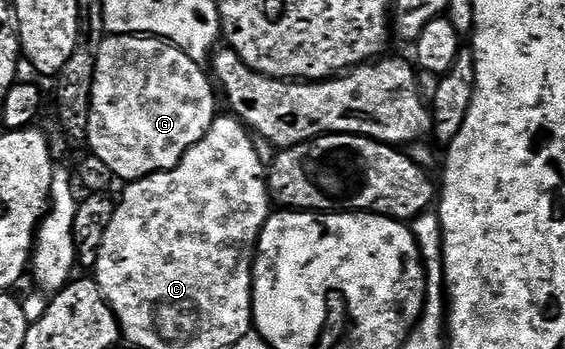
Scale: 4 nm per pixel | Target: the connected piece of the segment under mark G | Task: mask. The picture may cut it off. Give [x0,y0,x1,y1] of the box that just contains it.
[86,34,217,180]

